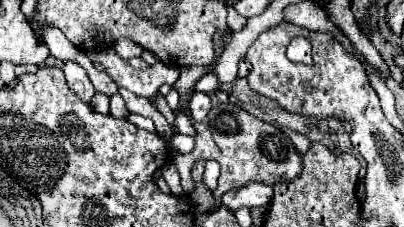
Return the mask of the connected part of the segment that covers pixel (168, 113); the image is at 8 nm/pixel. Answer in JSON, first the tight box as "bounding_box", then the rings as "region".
{"bounding_box":[155,92,177,134],"region":[[[157,92],[155,96],[157,109],[164,115],[167,122],[169,122],[169,126],[173,128],[173,134],[177,134],[177,130],[175,130],[175,116],[173,116],[173,110],[169,108],[169,105],[163,95]]]}

